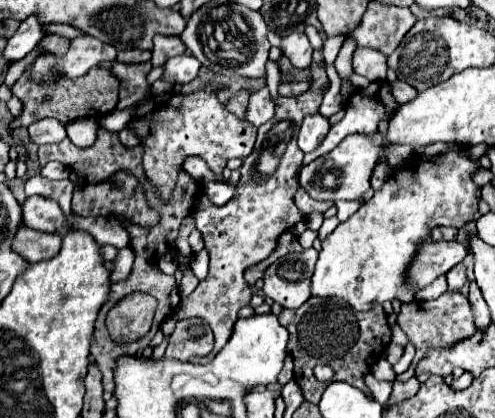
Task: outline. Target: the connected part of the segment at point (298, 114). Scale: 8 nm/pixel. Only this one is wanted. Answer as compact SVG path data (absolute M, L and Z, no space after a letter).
M270 59L266 63L266 83L276 103L276 113L268 123L264 123L258 129L254 151L244 159L240 167L242 177L238 181L236 195L222 207L202 199L194 209L196 229L202 233L204 245L210 251L210 269L208 269L208 277L200 281L198 287L180 301L176 315L178 319L200 317L208 321L208 325L214 331L215 348L208 356L191 357L188 361L193 363L210 361L216 356L218 349L224 347L224 343L230 339L232 327L238 319L238 311L244 305L248 305L252 297L252 291L248 283L244 283L244 275L242 275L244 269L250 265L250 261L266 259L276 247L278 235L290 229L294 223L302 221L302 215L294 205L294 191L298 187L296 171L304 159L304 153L296 145L296 135L304 117L318 113L322 95L310 91L296 97L278 95L280 71L278 71L278 63Z

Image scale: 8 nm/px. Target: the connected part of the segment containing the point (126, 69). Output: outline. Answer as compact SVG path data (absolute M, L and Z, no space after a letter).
M112 63L112 75L120 81L120 101L118 109L130 107L132 103L140 101L150 87L146 85L146 73L152 69L150 63L140 65L124 65L124 63Z

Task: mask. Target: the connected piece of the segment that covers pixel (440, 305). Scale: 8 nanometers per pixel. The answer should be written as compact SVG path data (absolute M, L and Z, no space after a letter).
M444 293L434 301L412 301L404 303L398 313L398 325L400 329L408 335L408 339L416 347L415 357L410 365L410 369L402 375L398 375L398 381L406 381L415 375L416 363L424 357L426 347L444 347L454 341L460 341L464 337L472 336L476 327L473 325L474 313L472 312L468 299L462 293Z

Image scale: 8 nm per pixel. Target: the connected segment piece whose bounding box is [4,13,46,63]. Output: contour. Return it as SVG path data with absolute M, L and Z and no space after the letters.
M34 13L32 17L26 17L20 23L18 31L8 39L8 45L4 49L4 57L10 63L22 59L42 41L44 35L46 35L46 31L44 31L44 23L40 23L40 15Z

